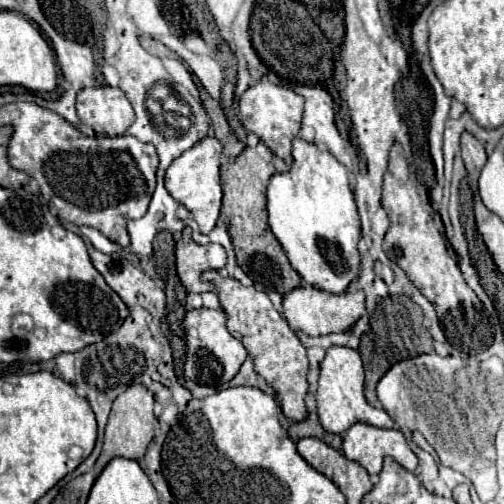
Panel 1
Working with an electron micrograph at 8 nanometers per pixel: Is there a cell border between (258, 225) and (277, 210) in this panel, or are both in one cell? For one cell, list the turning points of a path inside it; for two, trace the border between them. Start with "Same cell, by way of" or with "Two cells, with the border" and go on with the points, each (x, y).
Two cells, with the border (277, 172), (270, 178), (266, 192), (268, 224), (274, 236), (282, 245), (290, 264), (303, 280)

